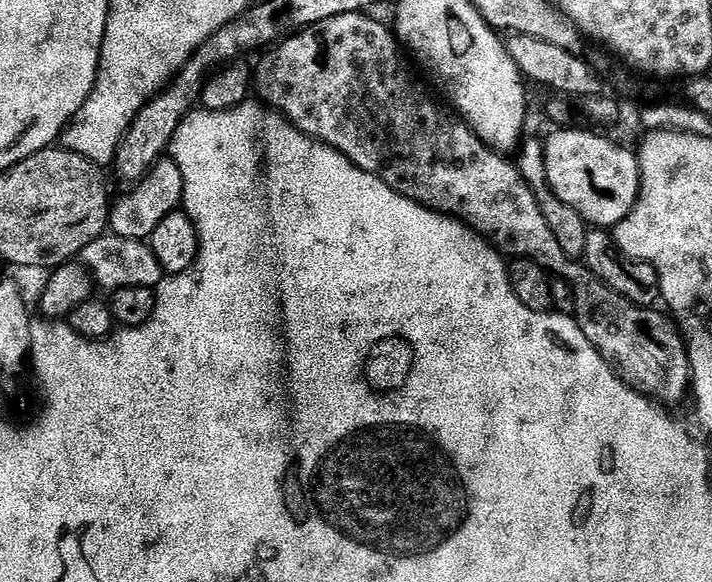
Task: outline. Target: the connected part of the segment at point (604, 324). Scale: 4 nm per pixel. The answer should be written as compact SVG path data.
M588 274L583 275L567 277L568 285L574 290L576 299L574 319L579 322L582 334L586 334L586 338L592 340L592 345L615 368L617 376L628 387L660 406L678 403L683 398L684 391L688 392L690 388L689 354L685 337L683 335L680 337L679 330L662 313L656 312L660 310L655 307L639 308L637 304L632 304L626 298L619 296L612 288L601 287L600 300L592 300L593 277Z

